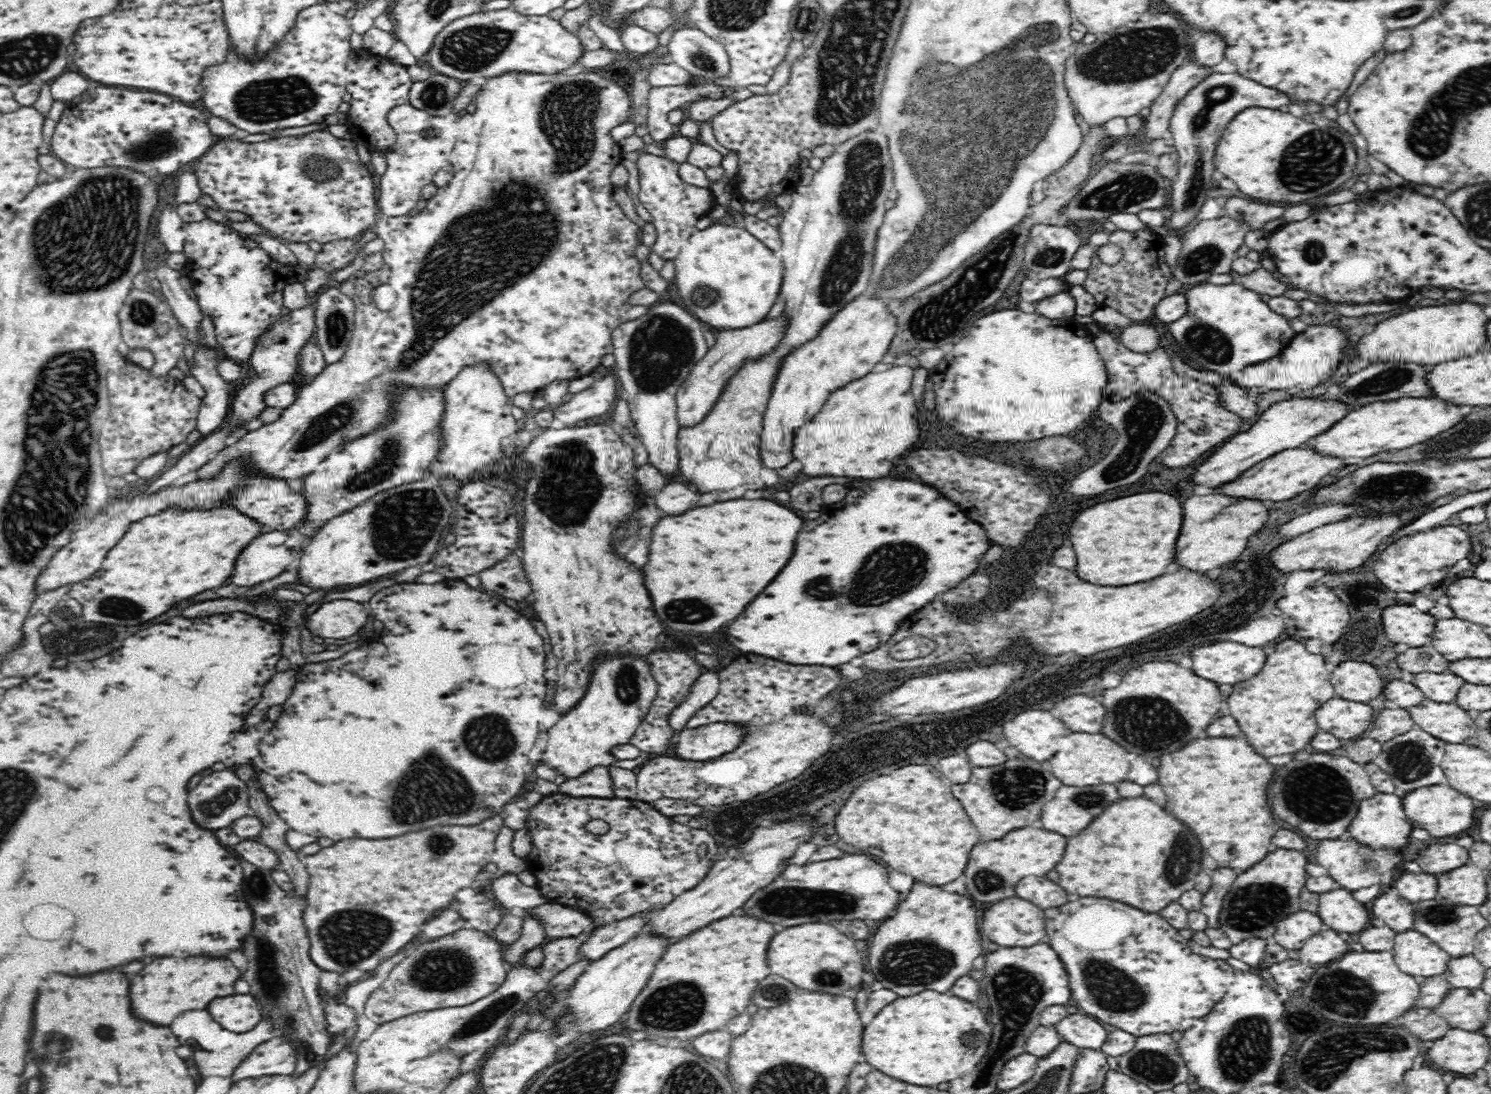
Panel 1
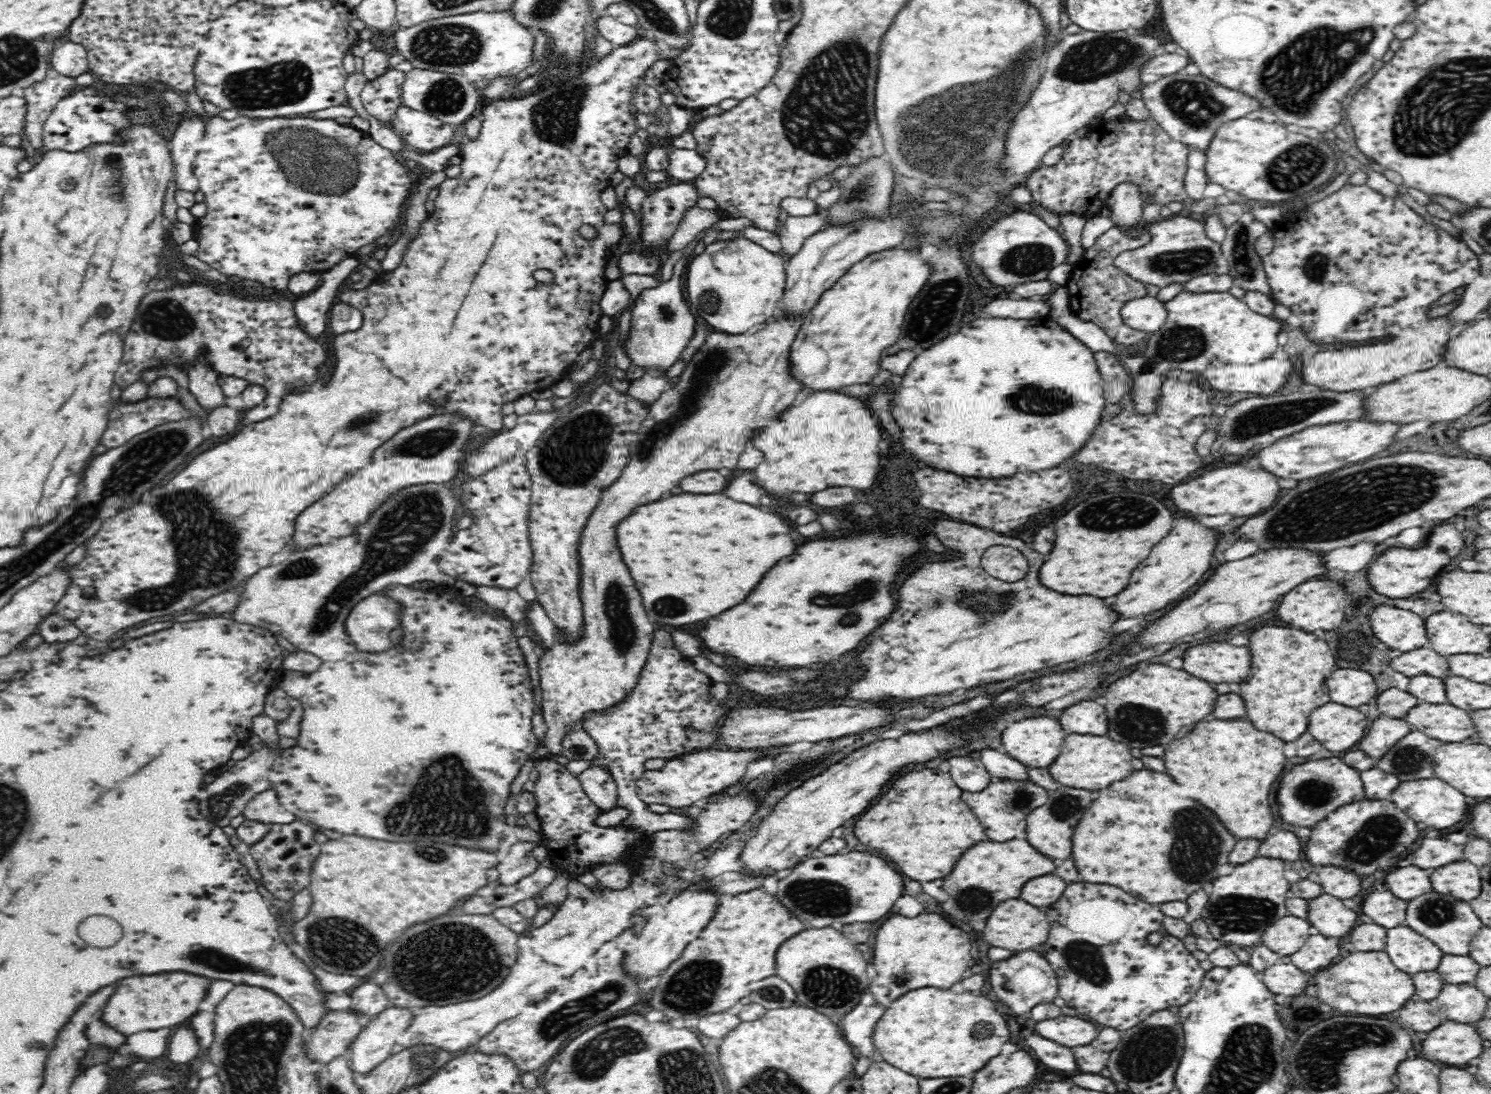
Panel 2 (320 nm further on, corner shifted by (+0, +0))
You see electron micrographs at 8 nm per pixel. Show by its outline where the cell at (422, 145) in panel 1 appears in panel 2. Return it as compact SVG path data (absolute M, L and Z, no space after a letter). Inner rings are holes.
M404 105L396 108L389 125L404 143L419 153L437 151L450 144L456 127L431 114Z

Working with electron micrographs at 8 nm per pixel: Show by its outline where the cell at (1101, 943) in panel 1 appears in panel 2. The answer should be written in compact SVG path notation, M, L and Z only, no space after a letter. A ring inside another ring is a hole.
M1076 882L1070 884L1066 888L1066 892L1062 894L1062 898L1058 902L1054 902L1052 906L1046 908L1048 920L1050 920L1050 936L1048 940L1040 946L1042 956L1046 956L1046 960L1050 966L1054 968L1058 979L1058 988L1060 988L1060 998L1064 998L1066 1006L1078 1010L1080 1014L1084 1014L1084 1018L1104 1024L1106 1027L1112 1027L1119 1031L1128 1030L1134 1024L1140 1023L1154 1011L1166 1010L1170 1006L1182 1006L1196 994L1196 990L1200 988L1200 982L1204 978L1205 971L1198 965L1198 960L1194 958L1192 953L1184 947L1182 939L1176 938L1164 931L1163 918L1164 913L1160 910L1159 904L1146 904L1142 900L1136 900L1134 896L1128 896L1122 888L1114 888L1110 884L1086 884L1086 882Z

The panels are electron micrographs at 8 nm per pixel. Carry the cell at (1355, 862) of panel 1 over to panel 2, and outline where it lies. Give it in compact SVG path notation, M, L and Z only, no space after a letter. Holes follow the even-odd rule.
M1321 866L1320 885L1326 894L1332 894L1340 900L1354 898L1360 892L1360 876L1354 872L1344 871L1334 866Z

